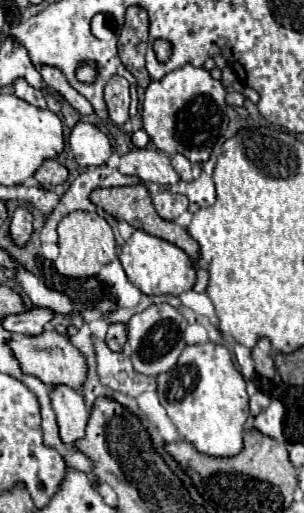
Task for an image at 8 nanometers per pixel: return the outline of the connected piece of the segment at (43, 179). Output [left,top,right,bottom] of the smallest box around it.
[34,158,68,186]

